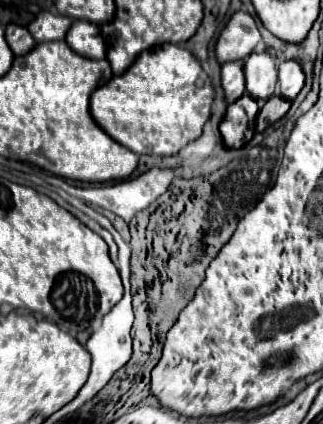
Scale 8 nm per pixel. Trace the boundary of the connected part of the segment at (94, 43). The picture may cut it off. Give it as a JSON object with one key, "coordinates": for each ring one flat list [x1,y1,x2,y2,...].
{"coordinates":[[73,22,73,30,69,30,69,38,65,42,79,54,91,60,101,60,107,56,107,44,101,34,101,26,91,22]]}

